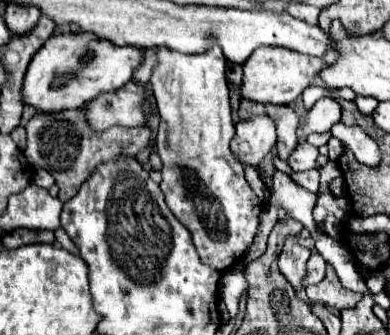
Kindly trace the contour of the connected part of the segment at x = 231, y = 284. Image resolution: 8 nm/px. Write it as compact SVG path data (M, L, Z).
M238 270L238 272L226 272L222 276L222 282L220 282L220 294L222 294L222 300L226 304L226 310L230 314L230 318L236 316L238 312L238 300L240 300L240 294L248 290L248 282L244 278L244 272Z

